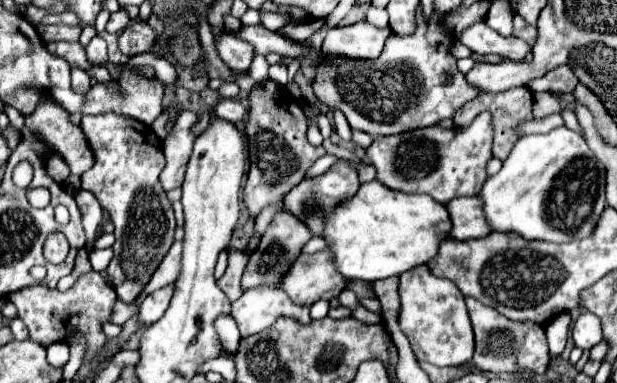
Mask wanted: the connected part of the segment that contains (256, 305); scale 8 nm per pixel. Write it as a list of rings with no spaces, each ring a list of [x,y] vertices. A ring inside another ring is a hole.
[[[253,287],[247,289],[235,303],[231,311],[241,337],[265,331],[279,317],[291,317],[301,325],[309,325],[307,307],[291,305],[291,299],[277,287]]]

